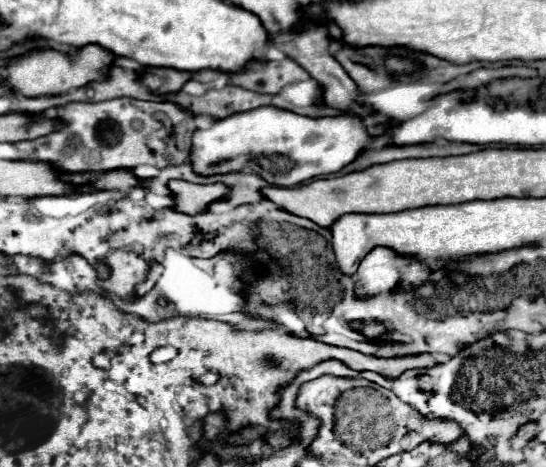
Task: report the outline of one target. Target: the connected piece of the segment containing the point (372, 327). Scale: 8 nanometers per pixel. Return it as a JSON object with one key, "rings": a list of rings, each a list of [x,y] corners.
{"rings":[[[363,323],[363,325],[357,325],[357,329],[369,339],[375,339],[375,337],[379,337],[387,331],[387,327],[381,325],[381,323]]]}

